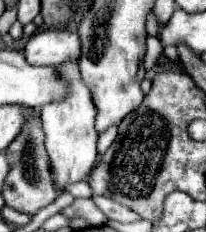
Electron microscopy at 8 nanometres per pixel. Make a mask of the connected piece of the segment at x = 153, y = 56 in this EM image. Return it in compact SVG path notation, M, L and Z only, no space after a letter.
M148 36L148 50L146 50L146 60L144 60L146 70L150 70L150 68L158 62L160 54L162 54L162 44L160 44L160 40L158 40L156 36Z

